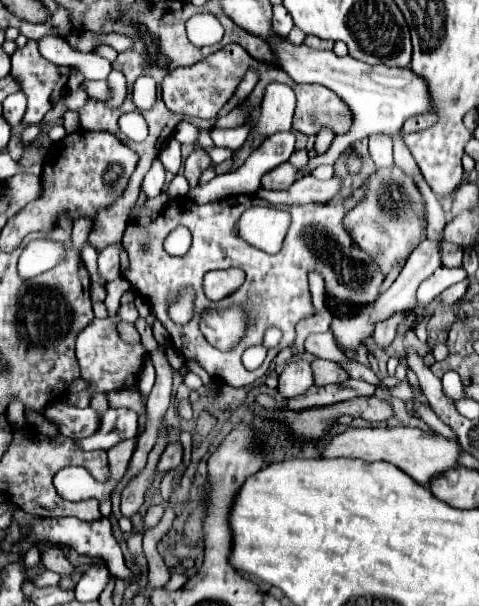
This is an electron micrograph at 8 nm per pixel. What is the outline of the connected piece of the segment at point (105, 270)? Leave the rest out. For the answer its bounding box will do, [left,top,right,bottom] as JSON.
[98,244,120,282]

